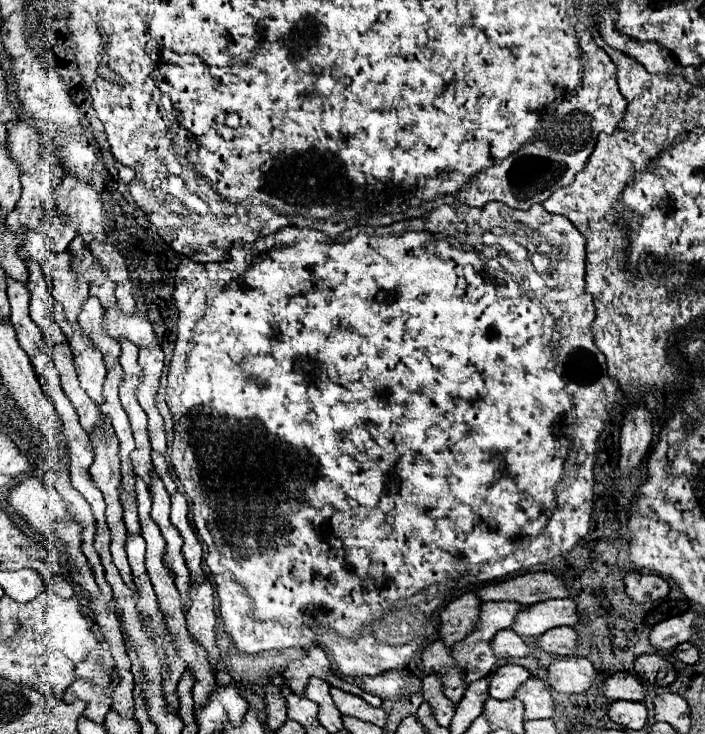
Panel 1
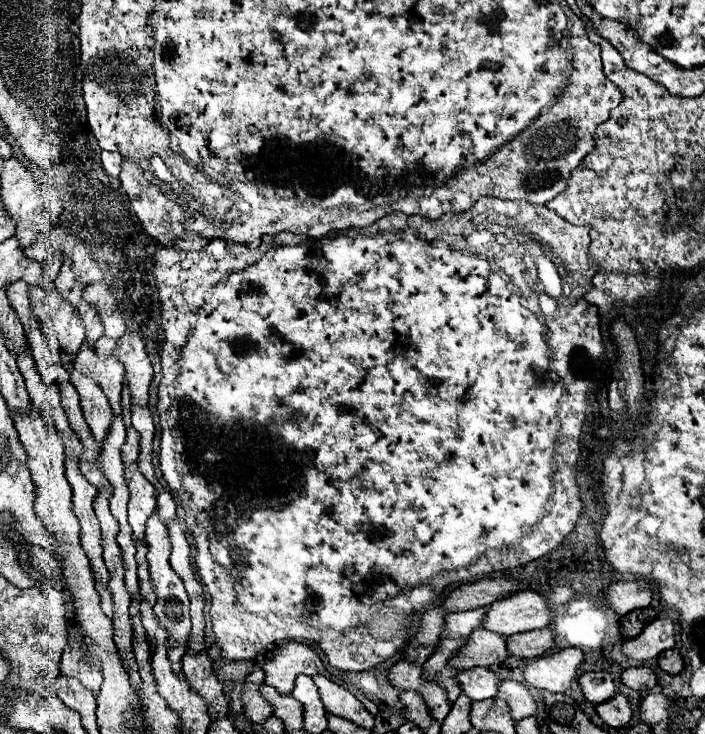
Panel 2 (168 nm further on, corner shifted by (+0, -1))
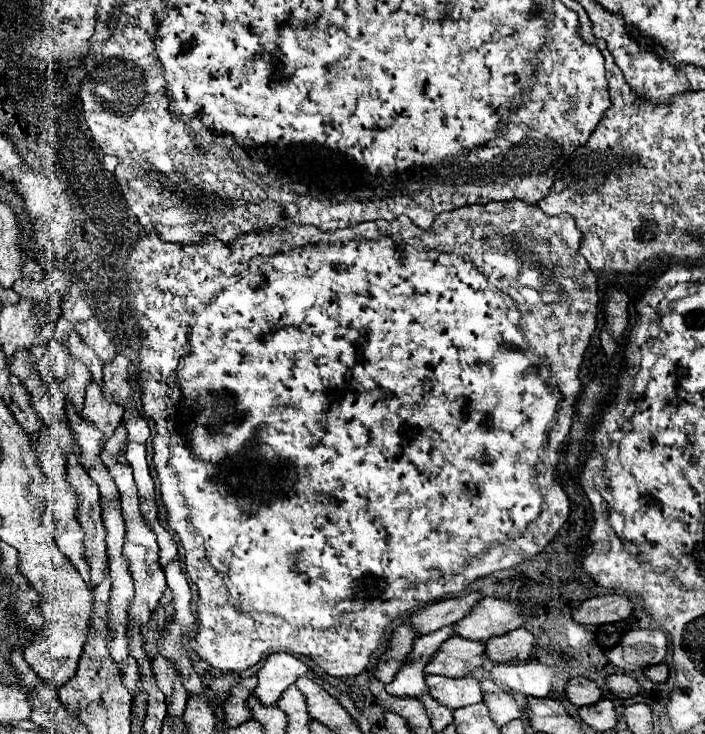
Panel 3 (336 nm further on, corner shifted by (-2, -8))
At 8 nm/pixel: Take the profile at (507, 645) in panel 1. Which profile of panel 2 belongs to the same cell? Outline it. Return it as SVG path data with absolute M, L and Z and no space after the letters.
M476 629L476 633L468 635L468 645L452 657L452 665L456 669L470 669L470 667L490 667L494 663L502 663L508 657L506 651L506 641L502 635L486 631L486 629Z

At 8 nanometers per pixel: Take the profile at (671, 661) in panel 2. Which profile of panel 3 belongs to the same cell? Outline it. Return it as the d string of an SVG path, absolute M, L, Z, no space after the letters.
M662 662L662 664L656 664L654 668L648 668L644 670L644 674L654 680L654 682L666 682L668 680L668 666Z

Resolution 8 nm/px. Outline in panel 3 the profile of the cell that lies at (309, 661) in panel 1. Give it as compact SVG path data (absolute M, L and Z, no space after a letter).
M288 652L270 654L266 664L258 672L258 686L254 690L254 696L258 696L266 706L274 706L280 700L282 692L300 676L308 676L314 682L322 680L310 666L306 666L296 656Z

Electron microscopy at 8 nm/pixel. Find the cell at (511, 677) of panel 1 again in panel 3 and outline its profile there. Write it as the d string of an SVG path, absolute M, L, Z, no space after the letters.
M430 674L426 680L430 694L442 702L450 704L450 708L462 708L470 704L482 702L480 680L474 676L466 678L448 678L448 676L434 676Z

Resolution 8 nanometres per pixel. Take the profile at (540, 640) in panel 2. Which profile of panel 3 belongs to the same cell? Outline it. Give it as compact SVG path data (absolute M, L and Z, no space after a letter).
M520 628L514 632L508 632L506 636L496 636L494 640L486 640L486 652L490 652L492 662L526 662L536 654L536 638L532 632Z

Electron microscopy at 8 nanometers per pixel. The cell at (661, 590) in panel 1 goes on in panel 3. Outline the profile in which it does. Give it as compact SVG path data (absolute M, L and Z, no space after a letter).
M604 594L584 600L572 610L572 618L584 626L610 624L628 618L634 612L634 604L624 594Z

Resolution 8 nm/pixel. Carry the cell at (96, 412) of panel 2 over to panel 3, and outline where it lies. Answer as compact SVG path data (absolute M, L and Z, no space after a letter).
M68 400L66 404L66 418L70 428L74 430L74 434L78 436L78 444L82 444L82 466L86 468L86 472L90 472L90 478L98 484L100 492L102 492L102 502L118 498L118 488L114 484L114 478L110 476L108 468L104 466L100 454L102 454L102 432L98 428L94 428L92 422L84 420L76 410L72 400Z

